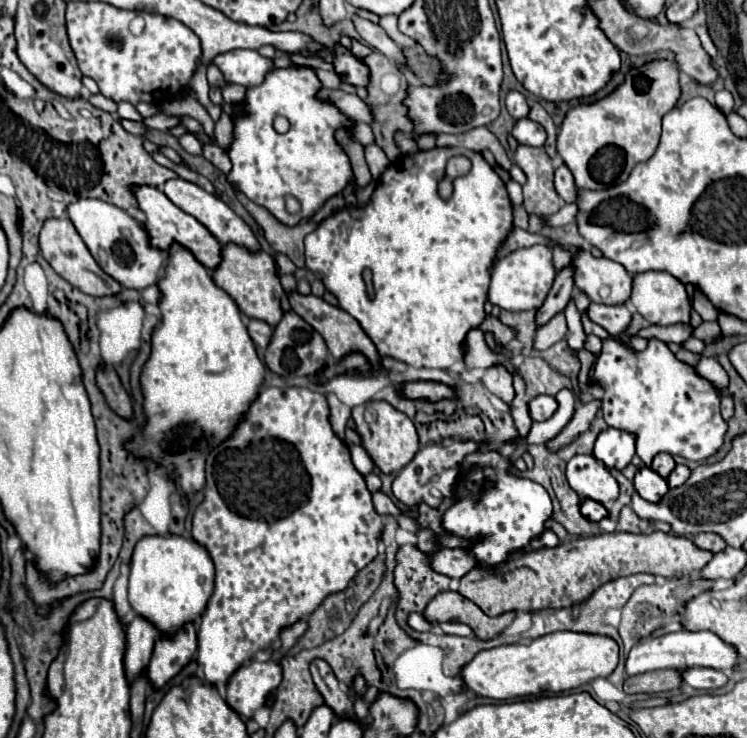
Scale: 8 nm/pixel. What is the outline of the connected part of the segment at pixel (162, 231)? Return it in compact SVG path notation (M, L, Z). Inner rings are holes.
M133 186L133 196L137 200L139 210L145 214L145 220L141 226L145 228L149 236L149 244L157 250L169 250L171 244L181 244L187 248L197 262L201 262L205 268L213 270L221 262L221 244L213 238L213 234L193 216L185 214L181 208L177 208L159 188L155 186Z

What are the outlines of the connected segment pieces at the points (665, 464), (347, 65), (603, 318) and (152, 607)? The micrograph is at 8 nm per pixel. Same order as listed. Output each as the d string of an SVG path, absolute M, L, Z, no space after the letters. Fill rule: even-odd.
M657 454L657 456L653 458L651 468L653 468L659 476L667 478L667 476L673 472L673 468L675 468L675 460L673 460L671 454Z
M337 54L333 60L333 70L347 84L367 86L369 82L369 68L351 54Z
M625 304L619 306L589 306L589 316L593 322L603 326L611 336L623 336L631 324L633 314Z
M145 536L137 542L131 558L129 574L129 604L131 608L149 620L161 636L171 636L181 630L187 622L195 622L205 612L205 604L213 594L213 562L205 548L201 548L193 538L183 536Z

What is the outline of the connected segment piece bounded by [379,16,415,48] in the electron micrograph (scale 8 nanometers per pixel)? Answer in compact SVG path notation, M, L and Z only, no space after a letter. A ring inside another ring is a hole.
M383 16L381 22L379 22L379 26L381 26L381 28L387 32L387 36L389 36L395 44L399 44L401 48L415 46L415 42L413 42L409 36L405 36L405 34L401 34L401 32L397 30L397 16Z

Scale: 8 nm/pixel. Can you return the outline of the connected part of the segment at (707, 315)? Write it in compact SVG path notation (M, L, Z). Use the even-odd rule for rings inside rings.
M695 292L695 304L693 304L693 310L695 310L703 320L717 320L717 316L719 316L717 308L715 308L701 292Z

